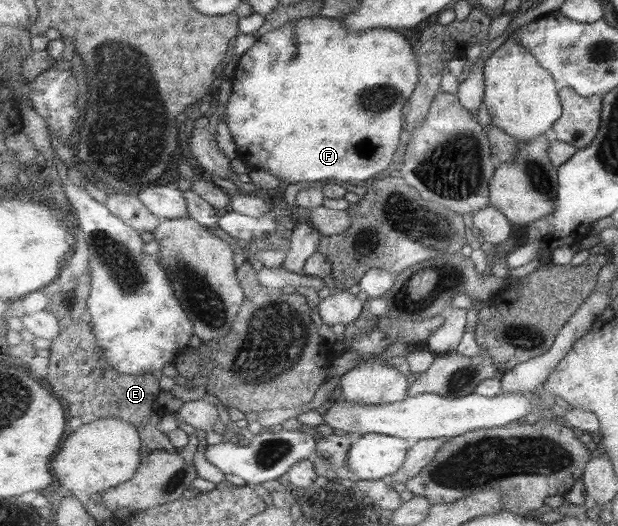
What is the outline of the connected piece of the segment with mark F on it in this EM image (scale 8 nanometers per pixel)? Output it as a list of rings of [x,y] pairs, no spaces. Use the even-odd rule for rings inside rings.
[[[308,16],[297,23],[297,33],[290,30],[290,25],[260,38],[255,45],[242,57],[236,76],[233,78],[233,94],[224,111],[224,121],[227,122],[235,143],[238,147],[238,156],[242,160],[267,170],[290,183],[323,181],[338,182],[347,180],[351,184],[364,184],[378,174],[388,170],[394,164],[394,156],[402,142],[404,132],[404,110],[411,102],[421,82],[421,64],[412,42],[396,29],[374,28],[374,30],[350,30],[343,19],[328,18],[326,16]]]

